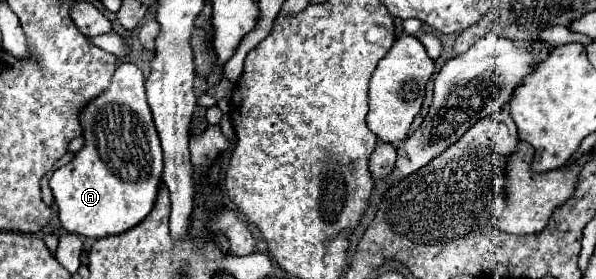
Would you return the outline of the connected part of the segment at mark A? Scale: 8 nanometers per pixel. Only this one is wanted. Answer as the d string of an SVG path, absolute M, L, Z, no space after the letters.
M133 63L119 65L105 95L101 95L97 101L93 101L93 105L89 105L89 109L85 109L85 113L81 113L81 123L85 147L75 155L71 163L57 169L51 177L51 189L59 207L61 225L71 233L95 239L125 233L149 215L157 197L157 187L161 183L163 171L161 143L151 119L151 109L147 105L145 77L141 69Z

